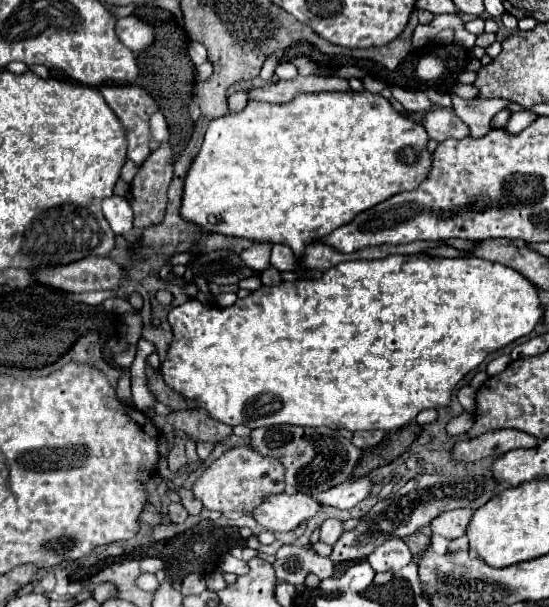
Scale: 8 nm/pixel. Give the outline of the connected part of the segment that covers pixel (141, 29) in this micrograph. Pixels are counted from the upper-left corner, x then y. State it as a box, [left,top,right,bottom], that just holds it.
[117,16,155,52]

